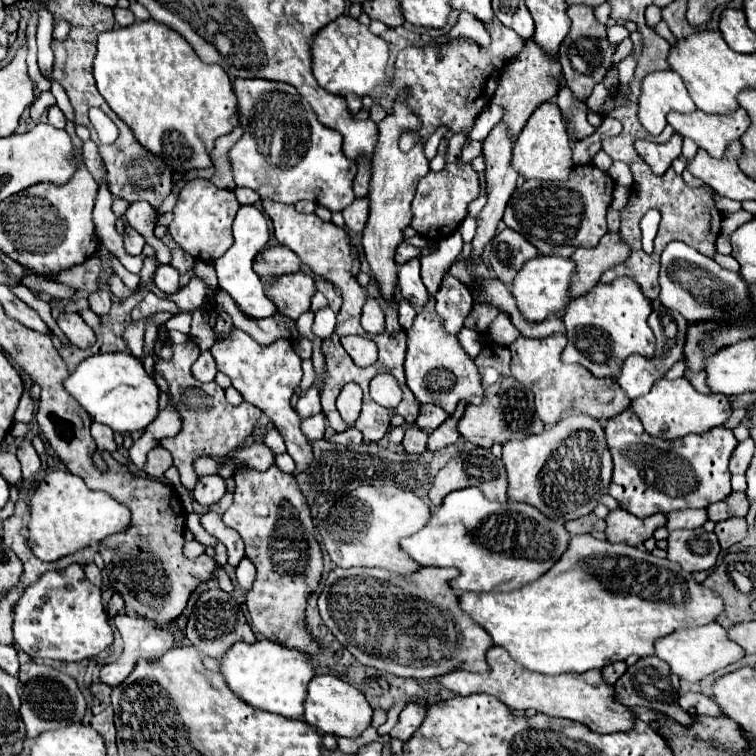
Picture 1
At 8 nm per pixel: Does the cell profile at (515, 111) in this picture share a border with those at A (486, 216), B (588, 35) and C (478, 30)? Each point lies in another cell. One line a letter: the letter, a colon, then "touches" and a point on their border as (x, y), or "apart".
A: touches (508, 129)
B: touches (560, 66)
C: apart

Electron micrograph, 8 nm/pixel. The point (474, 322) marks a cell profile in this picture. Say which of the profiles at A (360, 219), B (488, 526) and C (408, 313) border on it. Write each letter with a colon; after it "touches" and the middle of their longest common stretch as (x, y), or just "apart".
A: apart
B: apart
C: apart

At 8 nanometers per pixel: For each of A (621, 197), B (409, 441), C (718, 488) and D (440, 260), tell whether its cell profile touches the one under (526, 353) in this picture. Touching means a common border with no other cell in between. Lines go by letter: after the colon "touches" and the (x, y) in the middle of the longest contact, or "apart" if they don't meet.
A: apart
B: apart
C: touches (619, 413)
D: apart

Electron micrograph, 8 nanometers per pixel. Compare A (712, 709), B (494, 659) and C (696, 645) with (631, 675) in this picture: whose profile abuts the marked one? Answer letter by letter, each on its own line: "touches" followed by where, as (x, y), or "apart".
A: touches (680, 706)
B: touches (617, 700)
C: touches (668, 665)

